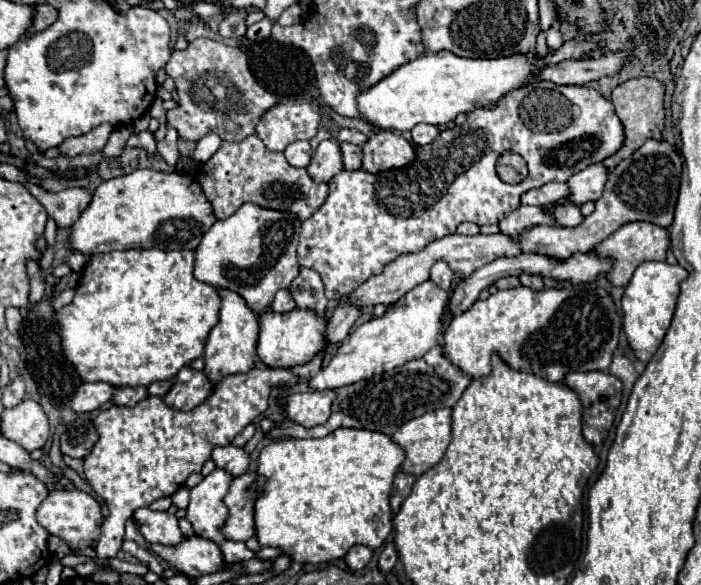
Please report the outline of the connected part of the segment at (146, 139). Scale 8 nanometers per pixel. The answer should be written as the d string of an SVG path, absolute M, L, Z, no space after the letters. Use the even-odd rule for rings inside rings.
M144 131L140 135L130 135L130 139L128 139L126 145L128 147L142 147L148 153L156 153L156 141L154 141L154 137L152 137L150 131Z

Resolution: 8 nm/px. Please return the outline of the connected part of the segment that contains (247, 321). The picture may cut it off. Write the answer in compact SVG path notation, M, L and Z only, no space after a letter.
M220 289L220 297L222 297L220 317L208 335L204 351L204 361L206 361L204 373L208 375L212 385L220 383L228 375L248 373L254 367L256 341L258 341L258 317L252 309L248 309L246 301L238 293L228 289Z

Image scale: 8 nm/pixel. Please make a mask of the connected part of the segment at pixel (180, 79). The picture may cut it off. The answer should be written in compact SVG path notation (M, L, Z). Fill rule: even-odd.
M194 39L184 51L172 51L172 57L164 69L174 79L178 91L178 109L170 109L166 117L168 123L178 131L178 137L184 141L198 141L208 133L216 133L222 141L242 141L256 133L256 123L260 121L260 115L280 103L276 95L258 85L240 47L216 43L212 39Z

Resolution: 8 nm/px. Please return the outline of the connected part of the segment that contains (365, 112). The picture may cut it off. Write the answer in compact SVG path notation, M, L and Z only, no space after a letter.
M568 39L560 49L548 49L546 57L532 53L516 53L500 59L464 59L452 55L452 51L438 51L434 55L420 55L416 61L410 61L396 69L392 75L362 91L358 95L360 115L376 127L410 131L418 123L446 125L456 119L458 113L470 113L474 109L496 107L496 103L514 89L528 85L544 67L558 65L568 59L582 59L588 53L596 51L598 43L590 39Z

